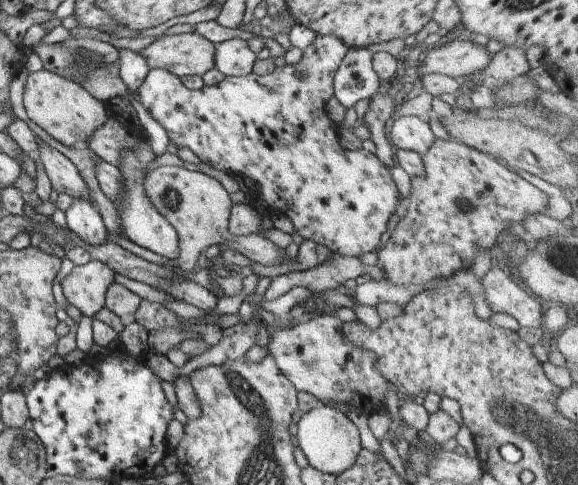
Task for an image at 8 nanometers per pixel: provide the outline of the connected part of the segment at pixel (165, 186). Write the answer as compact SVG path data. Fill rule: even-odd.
M162 166L155 168L144 176L144 193L152 207L175 230L178 238L178 255L173 260L159 256L151 250L141 248L125 237L113 236L107 232L106 240L116 243L127 251L151 263L177 266L183 272L193 272L199 254L214 246L231 246L233 235L228 233L228 216L231 200L228 193L215 179L198 171L185 170L182 167Z

